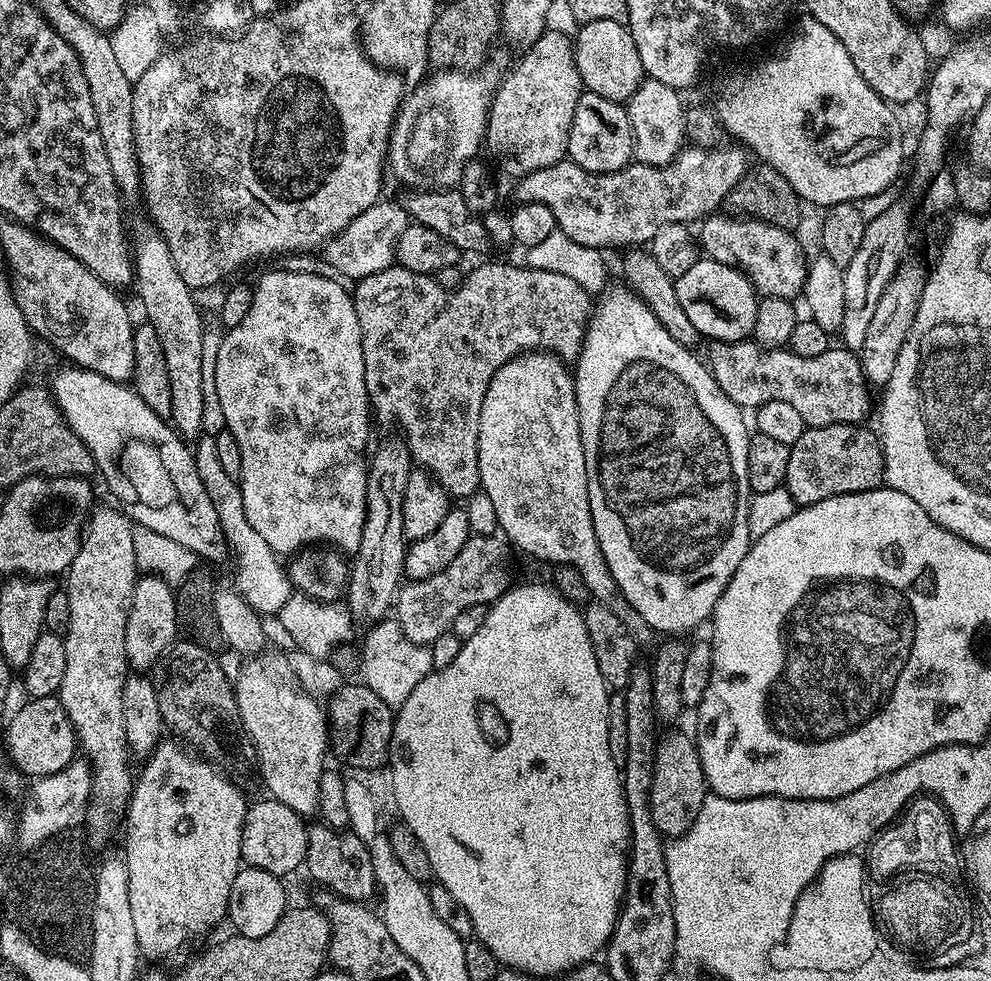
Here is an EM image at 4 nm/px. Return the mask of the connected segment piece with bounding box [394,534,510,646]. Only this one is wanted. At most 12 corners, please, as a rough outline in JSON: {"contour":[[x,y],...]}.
{"contour":[[469,536],[450,566],[408,580],[394,619],[431,646],[462,610],[508,591],[509,545]]}

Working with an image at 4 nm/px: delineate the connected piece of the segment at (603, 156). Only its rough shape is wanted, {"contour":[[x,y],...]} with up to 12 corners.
{"contour":[[583,91],[567,159],[617,172],[632,159],[623,103]]}

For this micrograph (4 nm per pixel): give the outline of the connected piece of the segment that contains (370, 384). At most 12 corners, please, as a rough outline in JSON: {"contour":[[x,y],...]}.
{"contour":[[574,278],[355,281],[373,417],[477,495],[478,402],[522,352],[575,361]]}

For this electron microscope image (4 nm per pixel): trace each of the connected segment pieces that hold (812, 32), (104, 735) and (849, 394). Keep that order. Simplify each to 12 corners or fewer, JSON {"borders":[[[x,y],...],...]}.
{"borders":[[[805,15],[716,116],[805,205],[880,196],[897,109]],[[93,507],[58,693],[92,768],[86,840],[134,787],[122,722],[133,521]],[[707,346],[742,410],[790,402],[810,428],[863,421],[855,351]]]}

